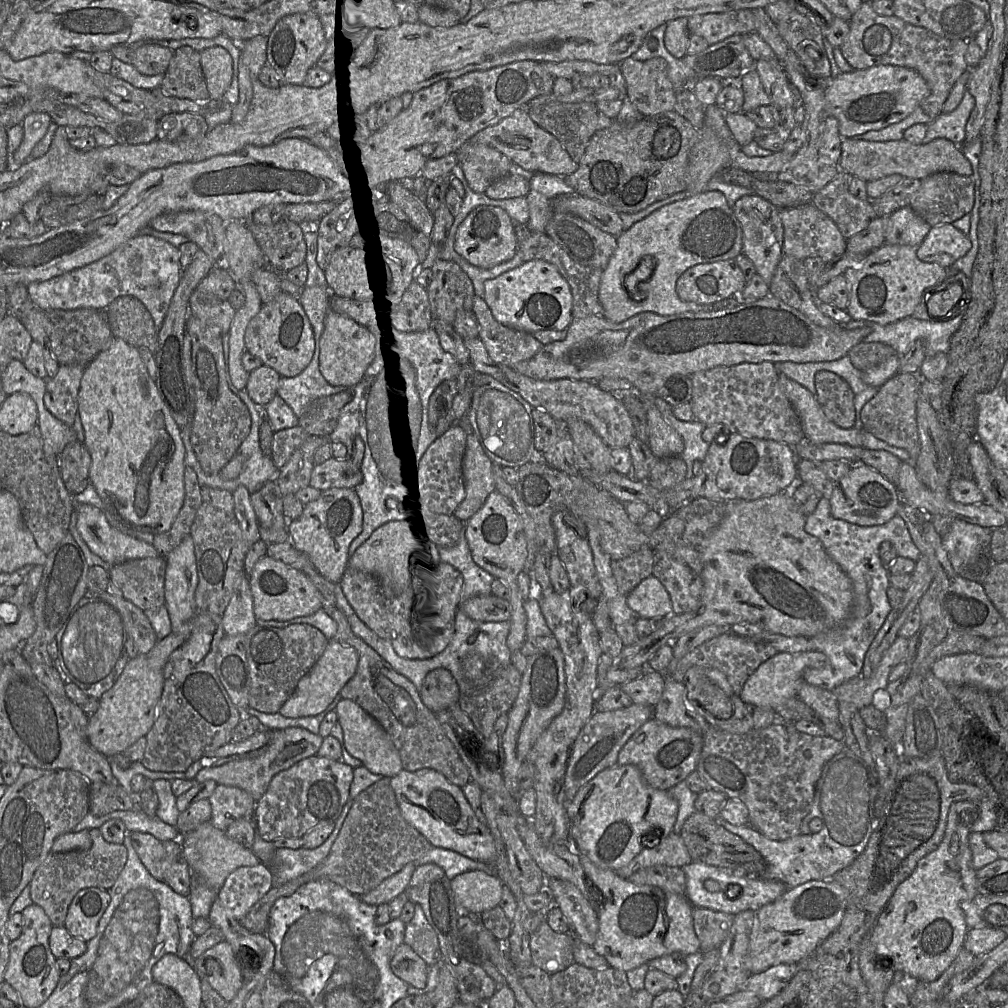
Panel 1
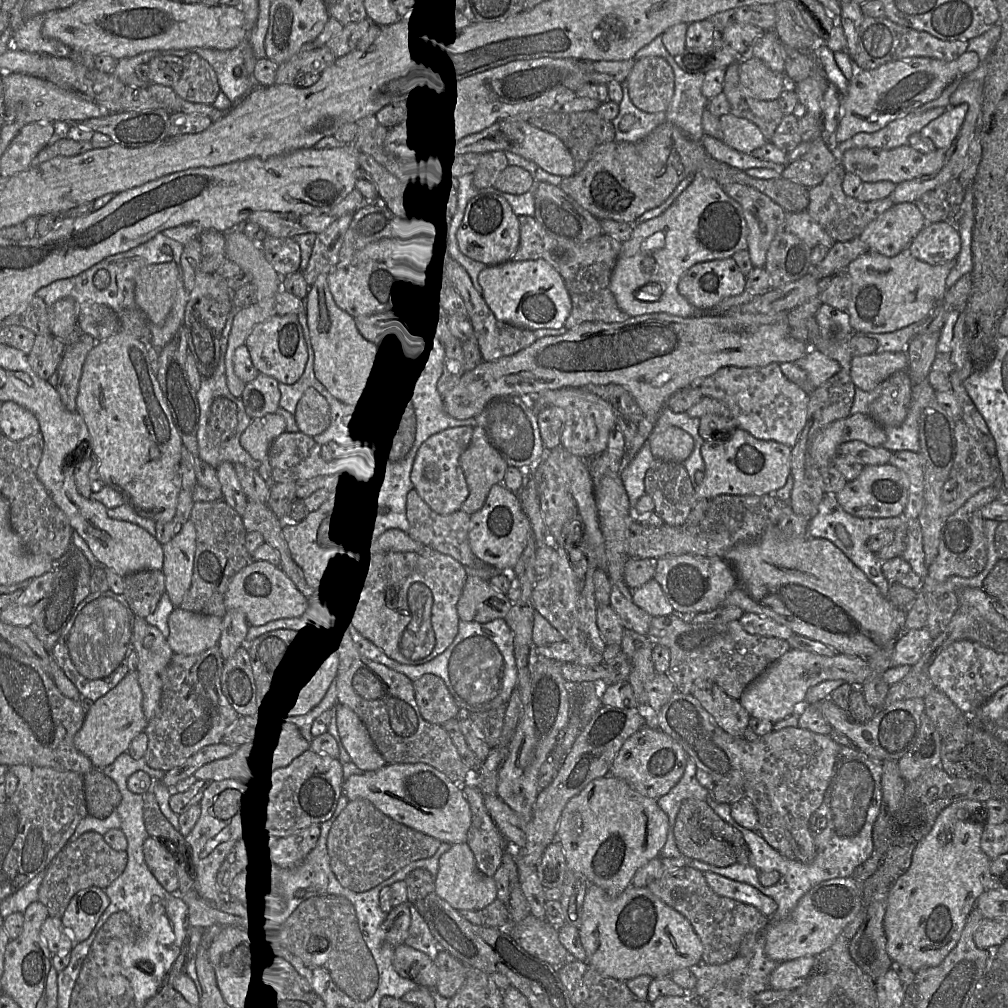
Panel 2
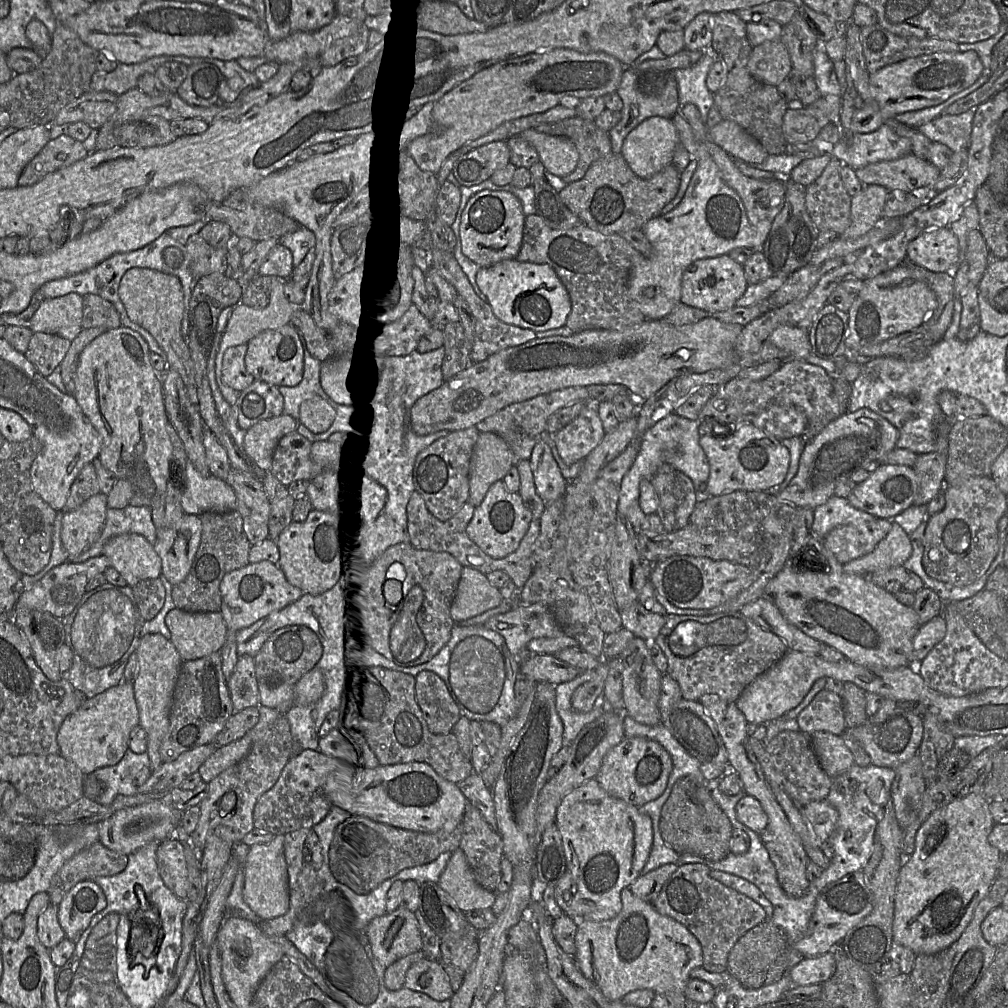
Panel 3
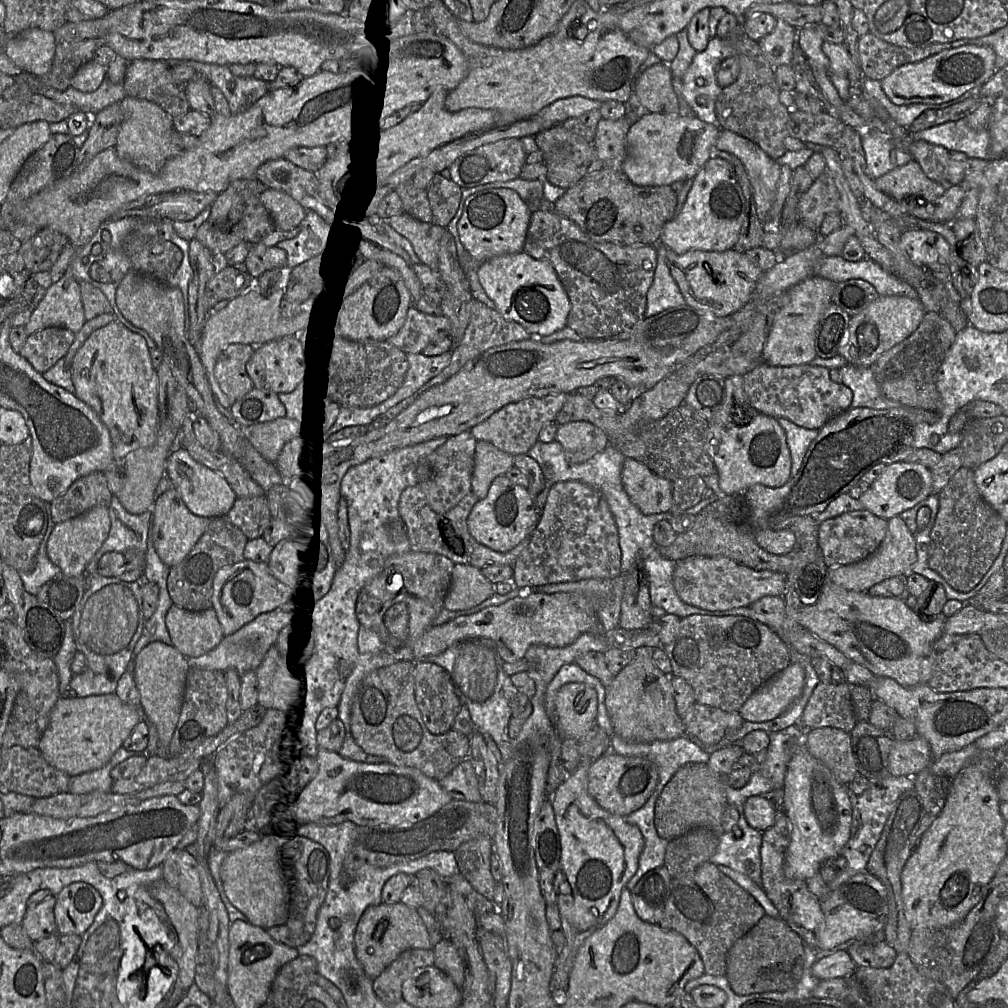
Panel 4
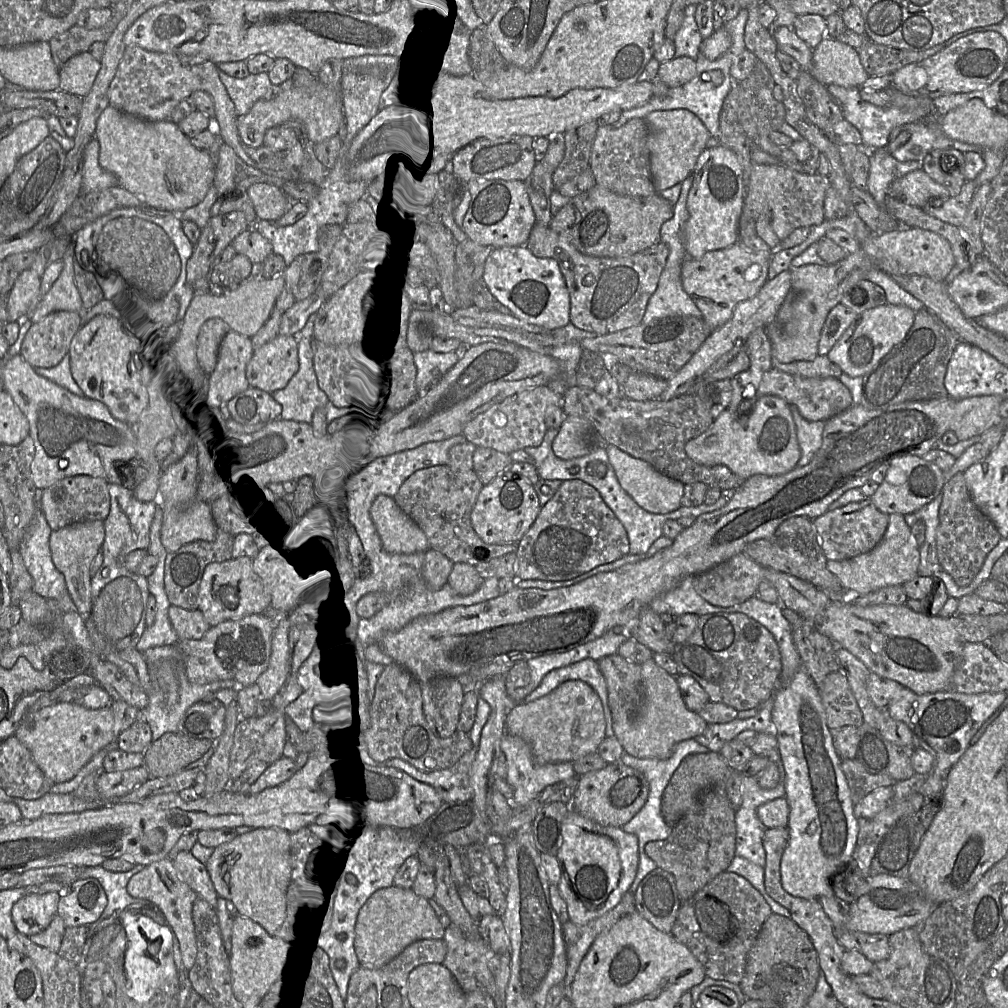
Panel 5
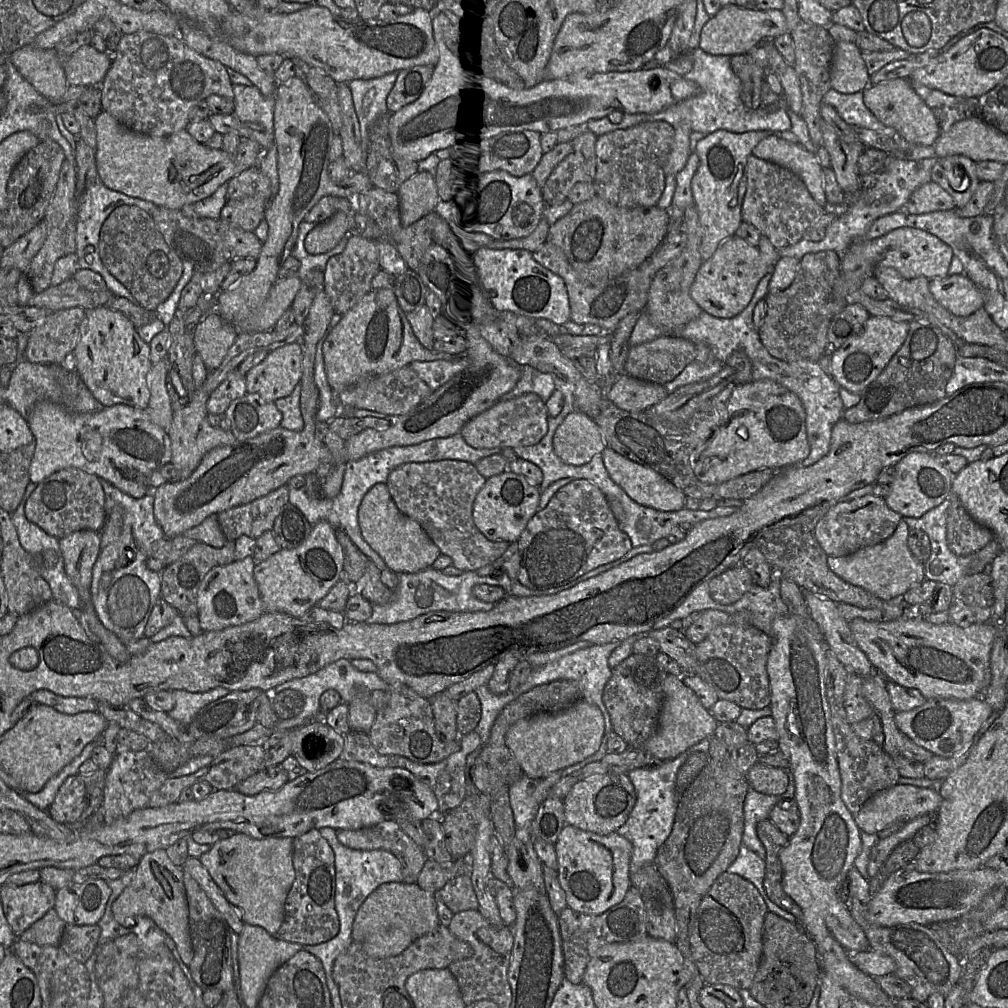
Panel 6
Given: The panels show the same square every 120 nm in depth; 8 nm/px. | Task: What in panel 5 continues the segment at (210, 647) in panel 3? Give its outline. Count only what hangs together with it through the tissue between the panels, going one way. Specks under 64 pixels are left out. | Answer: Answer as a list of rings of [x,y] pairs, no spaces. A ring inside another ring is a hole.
[[[171,605],[168,617],[179,640],[198,640],[211,628],[200,610],[190,611]]]

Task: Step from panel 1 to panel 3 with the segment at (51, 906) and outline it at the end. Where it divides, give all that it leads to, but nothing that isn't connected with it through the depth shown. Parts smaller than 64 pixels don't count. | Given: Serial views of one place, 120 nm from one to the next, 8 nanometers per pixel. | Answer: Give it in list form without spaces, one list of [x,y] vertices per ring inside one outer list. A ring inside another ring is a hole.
[[[99,841],[84,848],[64,863],[54,875],[47,891],[50,904],[58,906],[77,884],[123,872],[128,856],[105,848]]]

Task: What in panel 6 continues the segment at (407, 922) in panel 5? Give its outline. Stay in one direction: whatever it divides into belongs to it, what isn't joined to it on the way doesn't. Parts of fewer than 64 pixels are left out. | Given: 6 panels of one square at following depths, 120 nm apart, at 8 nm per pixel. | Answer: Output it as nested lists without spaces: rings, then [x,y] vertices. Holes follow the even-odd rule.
[[[390,882],[381,884],[362,903],[352,925],[352,939],[359,943],[364,953],[376,959],[401,954],[414,940],[433,931],[439,924],[437,897],[415,883]]]

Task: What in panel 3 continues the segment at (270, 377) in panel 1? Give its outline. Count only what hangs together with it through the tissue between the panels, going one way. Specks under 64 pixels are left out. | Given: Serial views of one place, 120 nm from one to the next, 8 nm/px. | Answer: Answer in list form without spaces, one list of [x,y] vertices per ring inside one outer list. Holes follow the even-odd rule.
[[[260,380],[240,392],[232,409],[237,414],[238,426],[247,431],[257,422],[283,413],[283,397],[277,386]]]

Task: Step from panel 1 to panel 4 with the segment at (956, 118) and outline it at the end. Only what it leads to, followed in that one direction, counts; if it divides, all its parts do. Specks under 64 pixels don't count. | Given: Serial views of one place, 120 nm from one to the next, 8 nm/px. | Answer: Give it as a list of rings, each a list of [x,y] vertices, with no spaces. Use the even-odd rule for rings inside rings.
[[[966,117],[961,118],[957,121],[948,121],[940,125],[936,125],[933,127],[930,127],[928,129],[922,130],[917,133],[910,134],[911,140],[924,140],[928,143],[939,145],[947,149],[948,151],[959,151],[965,153],[969,158],[979,158],[983,160],[992,160],[996,159],[998,157],[1004,157],[1004,156],[994,156],[991,153],[991,140],[989,136],[988,130],[974,130],[971,127],[969,127],[967,123]]]

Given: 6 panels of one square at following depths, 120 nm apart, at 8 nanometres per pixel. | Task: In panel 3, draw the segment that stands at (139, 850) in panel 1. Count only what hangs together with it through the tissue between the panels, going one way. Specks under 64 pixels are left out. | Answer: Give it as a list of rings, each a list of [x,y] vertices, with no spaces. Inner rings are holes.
[[[167,839],[158,845],[156,859],[165,886],[179,899],[188,901],[190,881],[184,843]]]

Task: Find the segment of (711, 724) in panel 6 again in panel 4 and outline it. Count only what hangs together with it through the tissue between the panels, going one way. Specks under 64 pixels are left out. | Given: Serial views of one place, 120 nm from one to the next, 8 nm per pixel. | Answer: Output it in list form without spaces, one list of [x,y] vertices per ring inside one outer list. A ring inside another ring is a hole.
[[[637,648],[634,659],[606,687],[605,704],[613,731],[628,742],[648,743],[684,735],[682,718],[676,711],[671,677],[653,663],[651,649]]]

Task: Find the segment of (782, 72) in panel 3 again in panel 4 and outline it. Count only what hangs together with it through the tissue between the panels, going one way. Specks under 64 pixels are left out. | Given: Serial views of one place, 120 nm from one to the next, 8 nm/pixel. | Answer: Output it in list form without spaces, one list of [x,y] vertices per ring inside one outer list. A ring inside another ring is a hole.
[[[777,19],[772,33],[758,41],[765,57],[774,68],[779,65],[791,65],[797,34],[797,28]]]

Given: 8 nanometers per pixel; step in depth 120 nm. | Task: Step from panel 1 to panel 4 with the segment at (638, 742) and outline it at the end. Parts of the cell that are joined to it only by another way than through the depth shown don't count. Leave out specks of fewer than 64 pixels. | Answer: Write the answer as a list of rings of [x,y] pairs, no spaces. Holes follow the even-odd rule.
[[[609,751],[593,761],[588,769],[587,789],[591,797],[608,812],[626,817],[640,809],[652,795],[658,772],[655,764],[640,756],[623,756]]]

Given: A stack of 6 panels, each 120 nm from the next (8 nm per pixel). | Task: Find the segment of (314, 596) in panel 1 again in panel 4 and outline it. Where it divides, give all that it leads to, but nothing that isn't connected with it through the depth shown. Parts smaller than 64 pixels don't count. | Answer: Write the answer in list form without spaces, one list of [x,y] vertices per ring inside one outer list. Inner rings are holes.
[[[244,559],[219,569],[213,579],[212,609],[224,637],[235,633],[258,615],[273,611],[289,599],[285,588],[269,571],[267,563]]]

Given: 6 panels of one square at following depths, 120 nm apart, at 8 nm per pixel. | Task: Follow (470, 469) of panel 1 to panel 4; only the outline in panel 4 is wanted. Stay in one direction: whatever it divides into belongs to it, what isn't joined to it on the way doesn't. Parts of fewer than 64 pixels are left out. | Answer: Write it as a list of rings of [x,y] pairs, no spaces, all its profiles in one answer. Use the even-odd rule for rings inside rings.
[[[488,441],[476,442],[471,491],[479,500],[486,497],[492,481],[513,466],[513,459],[513,455],[498,449]]]

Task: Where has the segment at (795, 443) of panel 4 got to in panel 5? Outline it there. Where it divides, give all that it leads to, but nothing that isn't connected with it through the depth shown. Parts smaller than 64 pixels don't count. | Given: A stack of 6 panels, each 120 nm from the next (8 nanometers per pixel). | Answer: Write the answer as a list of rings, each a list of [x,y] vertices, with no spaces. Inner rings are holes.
[[[789,404],[789,408],[795,422],[797,440],[801,451],[801,457],[796,467],[801,468],[812,460],[821,447],[825,421],[808,421],[800,414],[795,405]]]

